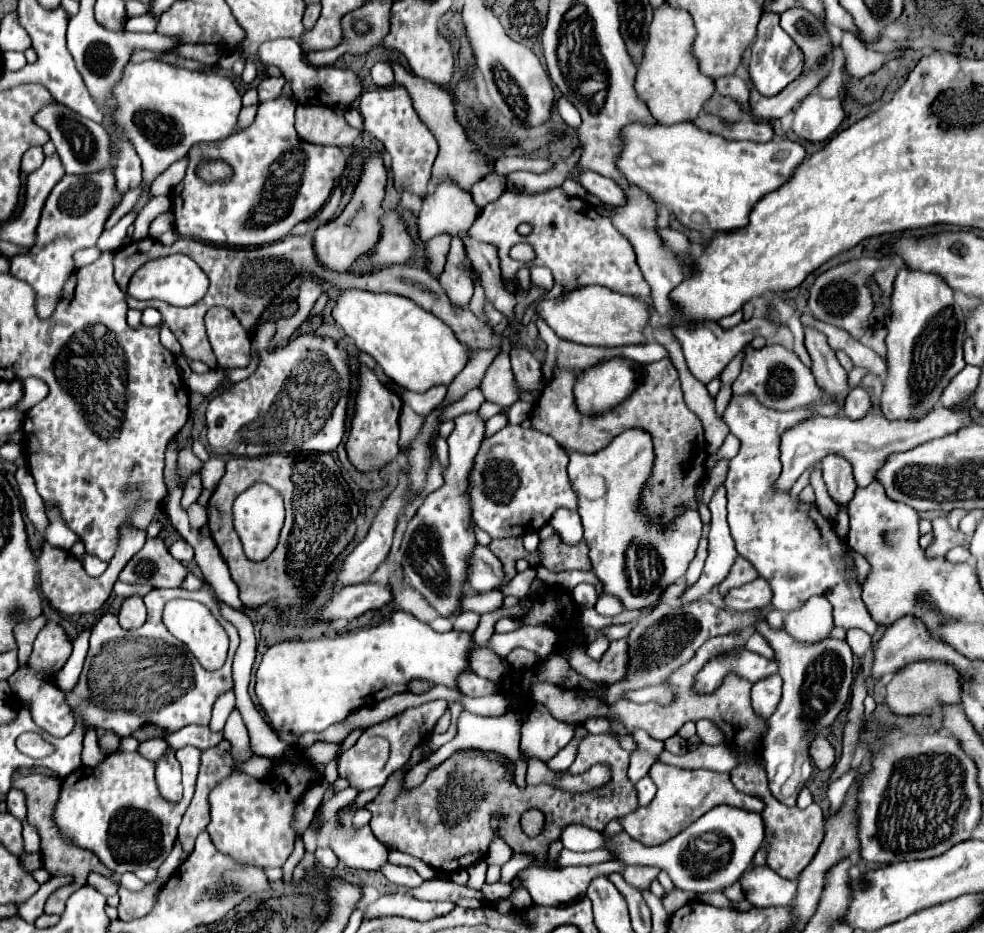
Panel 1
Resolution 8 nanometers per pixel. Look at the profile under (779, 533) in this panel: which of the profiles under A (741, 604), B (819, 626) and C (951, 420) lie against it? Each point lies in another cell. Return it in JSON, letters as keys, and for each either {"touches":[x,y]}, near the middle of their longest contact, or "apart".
{"A":{"touches":[769,587]},"B":{"touches":[810,597]},"C":{"touches":[780,454]}}

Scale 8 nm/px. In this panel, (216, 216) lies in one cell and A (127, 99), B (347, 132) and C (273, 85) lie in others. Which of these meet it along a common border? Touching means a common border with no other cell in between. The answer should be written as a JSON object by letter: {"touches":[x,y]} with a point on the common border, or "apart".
{"A":{"touches":[208,141]},"B":{"touches":[304,139]},"C":{"touches":[272,99]}}

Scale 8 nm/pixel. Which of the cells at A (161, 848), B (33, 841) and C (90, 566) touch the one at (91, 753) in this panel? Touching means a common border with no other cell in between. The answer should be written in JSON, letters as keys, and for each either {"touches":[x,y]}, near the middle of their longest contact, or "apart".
{"A":{"touches":[96,765]},"B":"apart","C":"apart"}

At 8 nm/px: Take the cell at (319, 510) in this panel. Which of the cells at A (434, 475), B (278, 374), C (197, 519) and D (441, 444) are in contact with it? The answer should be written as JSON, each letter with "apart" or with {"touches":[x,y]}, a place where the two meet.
{"A":"apart","B":{"touches":[284,453]},"C":{"touches":[207,517]},"D":"apart"}

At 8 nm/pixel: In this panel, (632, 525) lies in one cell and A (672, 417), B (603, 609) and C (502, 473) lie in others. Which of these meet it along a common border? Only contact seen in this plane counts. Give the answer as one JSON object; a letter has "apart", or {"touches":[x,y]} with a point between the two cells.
{"A":{"touches":[650,475]},"B":{"touches":[617,599]},"C":{"touches":[571,484]}}

